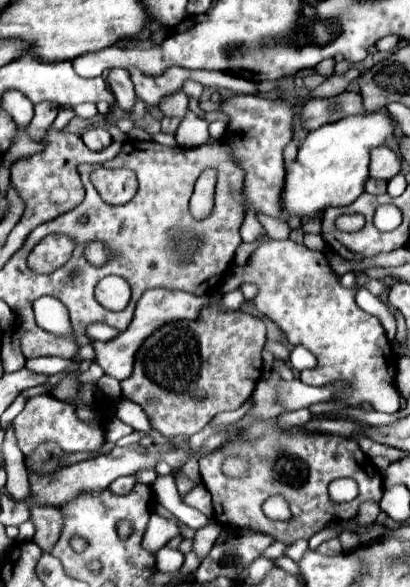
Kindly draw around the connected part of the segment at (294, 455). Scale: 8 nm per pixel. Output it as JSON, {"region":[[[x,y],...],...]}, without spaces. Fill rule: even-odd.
{"region":[[[276,419],[252,423],[246,429],[232,431],[232,433],[246,433],[248,443],[230,443],[220,451],[204,457],[200,461],[200,475],[204,479],[206,489],[212,495],[214,505],[214,519],[222,525],[242,525],[252,529],[260,529],[260,533],[272,535],[276,541],[292,543],[300,537],[310,539],[322,527],[326,527],[334,519],[348,521],[356,517],[360,505],[368,501],[382,499],[382,475],[372,465],[372,461],[362,453],[356,441],[348,441],[342,437],[332,437],[324,433],[302,433],[300,427],[282,429],[276,425]],[[230,453],[238,453],[240,457],[248,459],[248,471],[244,477],[226,477],[222,473],[222,463]],[[340,477],[350,477],[358,483],[358,497],[350,503],[332,503],[328,499],[328,483]],[[270,495],[282,495],[292,511],[288,521],[268,519],[262,511],[262,503]]]}

